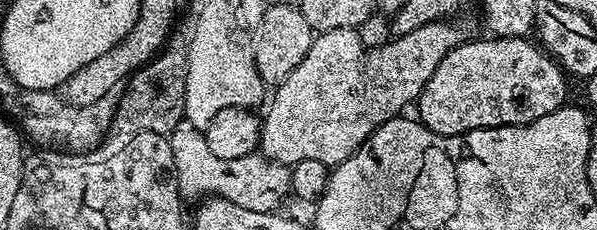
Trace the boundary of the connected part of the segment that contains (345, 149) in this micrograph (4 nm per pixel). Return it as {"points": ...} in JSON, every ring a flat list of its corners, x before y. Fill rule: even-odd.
{"points":[[443,22,426,24,425,26,417,26,417,30,409,30,409,34,404,36,395,36,391,38,388,44,383,44,380,48,371,48,367,52,367,48,363,45,360,34,354,28,338,28,337,30,329,30,328,32,320,32,312,39,309,46,309,54,305,54,305,58,301,58,301,62,297,62,297,70,293,70,293,74,289,74,289,78,285,78,285,82,281,82,274,89,275,92,271,96,271,105,267,108,267,113,261,116,261,131,259,133,259,148,262,155,269,160,276,160,278,164,293,166,297,162,305,162,312,160,313,162,321,162,328,166,334,166,345,162,353,153,360,148,371,135,385,122,396,119,400,115,399,112,406,104,414,105,418,101,419,96,423,93,423,87,429,82,429,78,433,78,433,70,437,70,437,66,441,62,441,58,445,58,445,54,449,54,461,42,461,36,458,36,448,25]]}

